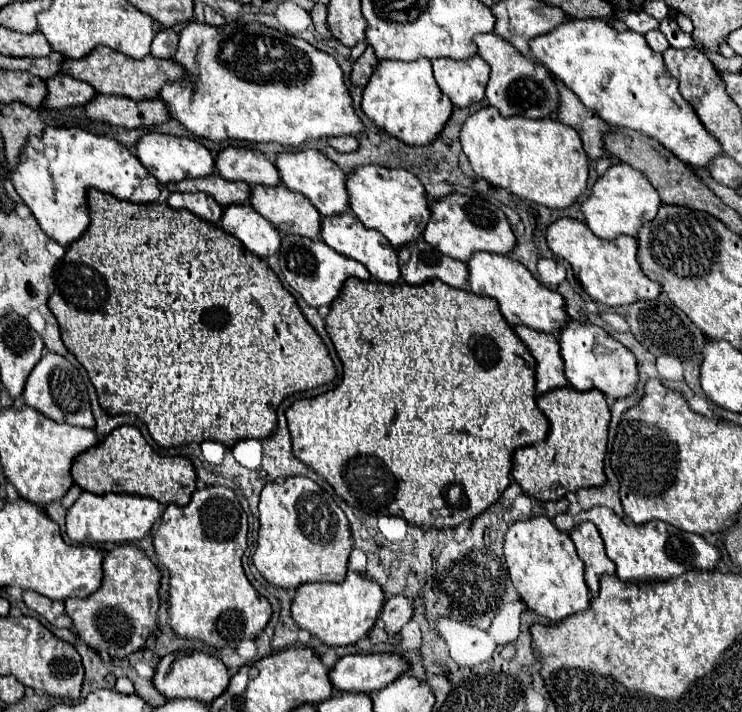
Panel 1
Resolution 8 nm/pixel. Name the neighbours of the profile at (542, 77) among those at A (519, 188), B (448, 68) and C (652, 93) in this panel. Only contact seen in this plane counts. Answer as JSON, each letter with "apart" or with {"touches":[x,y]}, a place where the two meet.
{"A":{"touches":[518,115]},"B":{"touches":[489,75]},"C":{"touches":[544,66]}}

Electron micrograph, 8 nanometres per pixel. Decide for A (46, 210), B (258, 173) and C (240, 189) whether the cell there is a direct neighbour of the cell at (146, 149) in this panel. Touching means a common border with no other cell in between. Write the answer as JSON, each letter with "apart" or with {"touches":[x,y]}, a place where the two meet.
{"A":{"touches":[146,168]},"B":{"touches":[215,164]},"C":{"touches":[192,178]}}

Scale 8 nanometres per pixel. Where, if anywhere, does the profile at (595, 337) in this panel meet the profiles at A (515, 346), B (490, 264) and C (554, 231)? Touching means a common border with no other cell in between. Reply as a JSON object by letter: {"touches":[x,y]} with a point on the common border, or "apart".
{"A":"apart","B":{"touches":[564,326]},"C":"apart"}

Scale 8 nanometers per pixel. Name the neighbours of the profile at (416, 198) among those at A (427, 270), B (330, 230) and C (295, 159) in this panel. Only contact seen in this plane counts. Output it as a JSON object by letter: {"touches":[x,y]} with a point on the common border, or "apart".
{"A":{"touches":[410,242]},"B":{"touches":[374,229]},"C":{"touches":[348,193]}}

